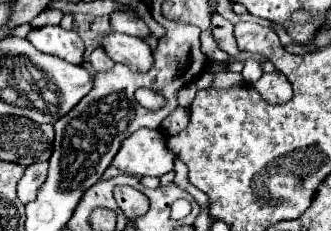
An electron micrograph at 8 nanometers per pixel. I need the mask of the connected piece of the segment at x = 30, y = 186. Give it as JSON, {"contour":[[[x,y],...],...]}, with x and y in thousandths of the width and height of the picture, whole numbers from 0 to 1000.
{"contour":[[[109,701],[103,719],[85,719],[79,727],[73,762],[54,788],[54,857],[73,883],[85,883],[91,866],[109,857],[109,823],[121,814],[121,797],[139,771],[139,736],[145,736],[145,710],[139,701]]]}

